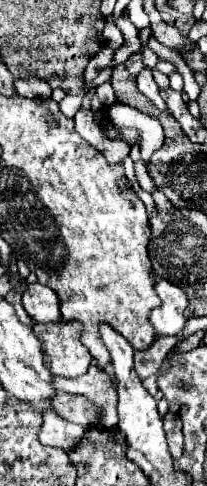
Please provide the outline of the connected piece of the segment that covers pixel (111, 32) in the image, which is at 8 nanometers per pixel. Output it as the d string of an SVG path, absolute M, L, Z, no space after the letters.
M106 26L106 28L104 28L104 38L106 38L108 46L112 46L114 50L118 50L118 48L122 46L122 42L124 42L122 32L120 32L116 26Z

